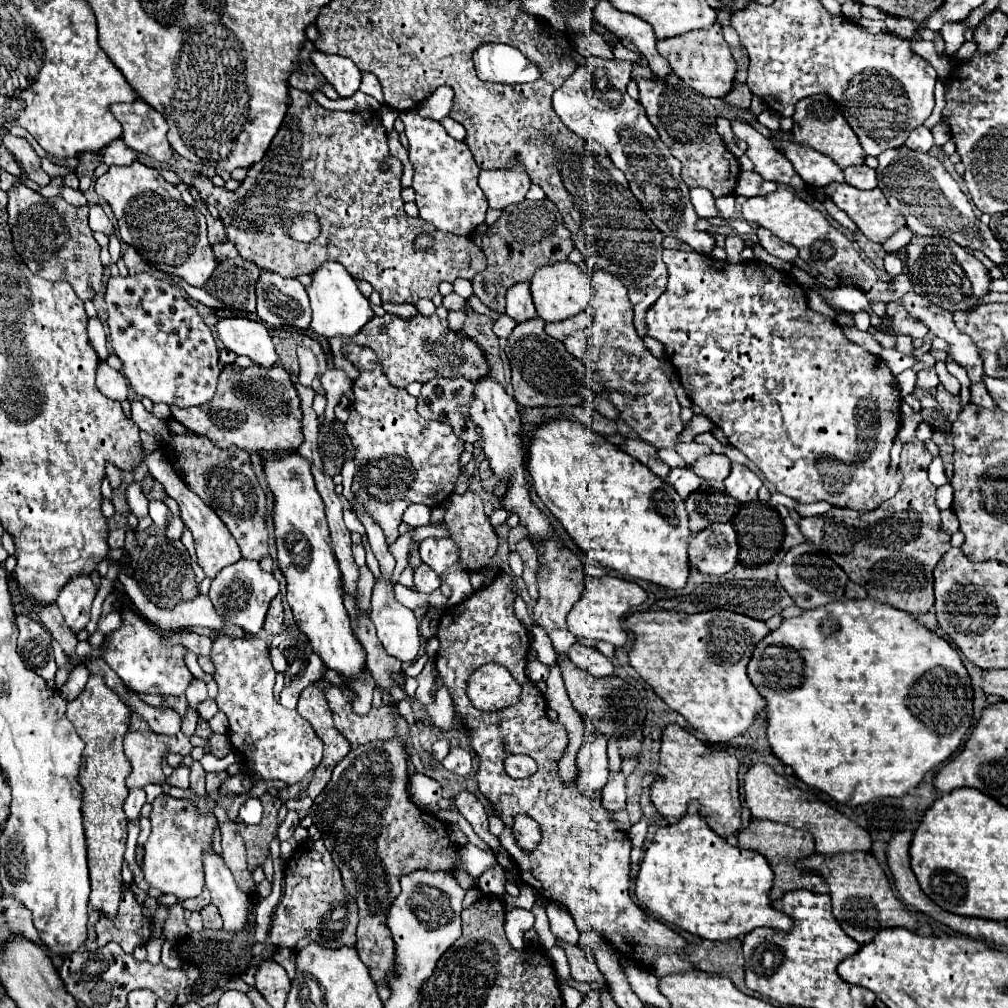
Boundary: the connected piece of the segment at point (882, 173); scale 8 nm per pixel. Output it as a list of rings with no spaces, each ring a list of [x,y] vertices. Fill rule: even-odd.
[[[902,145],[896,149],[886,149],[878,155],[878,161],[878,187],[888,199],[888,205],[906,217],[906,225],[914,235],[948,237],[960,247],[984,251],[996,265],[1006,263],[994,233],[988,227],[976,227],[976,215],[968,203],[968,197],[936,157]]]

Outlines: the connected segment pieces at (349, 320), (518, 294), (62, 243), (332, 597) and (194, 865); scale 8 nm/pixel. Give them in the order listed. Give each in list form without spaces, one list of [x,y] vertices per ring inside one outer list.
[[[328,261],[318,271],[312,273],[312,285],[308,287],[308,297],[312,305],[310,329],[326,339],[352,337],[374,317],[368,297],[360,293],[354,277],[338,261]]]
[[[516,283],[512,285],[512,289],[508,289],[506,293],[506,315],[510,315],[516,323],[534,319],[536,307],[532,301],[532,293],[530,293],[530,283]]]
[[[26,185],[8,191],[8,225],[12,231],[16,253],[28,269],[46,281],[66,281],[76,295],[86,301],[102,287],[104,267],[100,263],[100,245],[88,227],[88,205],[74,207],[58,197],[42,197]]]
[[[262,453],[266,481],[274,493],[274,525],[278,545],[278,567],[286,577],[288,603],[292,607],[296,625],[310,639],[314,653],[336,673],[348,679],[366,679],[366,651],[352,631],[348,611],[344,607],[342,575],[336,555],[332,551],[324,501],[316,491],[310,463],[298,453],[276,459]]]
[[[160,795],[152,803],[152,833],[144,843],[142,873],[150,887],[172,893],[178,899],[198,897],[204,887],[204,869],[202,869],[202,849],[212,845],[212,831],[216,819],[212,815],[200,815],[192,801],[174,799],[170,795]]]

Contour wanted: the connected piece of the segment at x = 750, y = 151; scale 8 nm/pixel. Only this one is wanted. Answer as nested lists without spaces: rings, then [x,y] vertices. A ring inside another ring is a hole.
[[[732,121],[732,131],[738,139],[748,143],[746,155],[754,163],[754,171],[760,177],[784,187],[792,187],[794,191],[804,191],[808,187],[802,181],[802,177],[798,177],[788,157],[780,153],[780,149],[770,145],[770,139],[766,139],[764,135],[760,135],[756,129],[742,121]]]

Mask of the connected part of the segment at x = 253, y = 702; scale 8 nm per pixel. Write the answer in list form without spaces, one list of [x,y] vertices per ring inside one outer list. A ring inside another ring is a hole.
[[[214,639],[210,653],[218,683],[218,709],[226,713],[230,727],[228,739],[232,747],[238,747],[242,767],[246,775],[284,781],[286,785],[300,783],[306,773],[314,771],[322,761],[324,743],[314,733],[312,725],[294,709],[286,709],[274,699],[274,667],[266,653],[266,641],[262,639]]]

